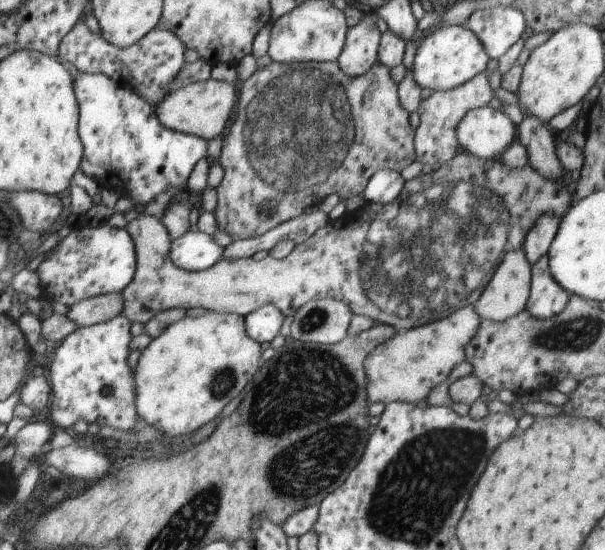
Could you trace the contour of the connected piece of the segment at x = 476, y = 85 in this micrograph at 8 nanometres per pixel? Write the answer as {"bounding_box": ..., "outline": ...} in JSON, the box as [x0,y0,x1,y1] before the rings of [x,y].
{"bounding_box":[414,72,494,165],"outline":[[[486,72],[478,73],[455,89],[434,91],[430,97],[420,103],[417,111],[420,117],[420,125],[417,127],[414,137],[417,161],[420,161],[423,165],[444,164],[456,156],[457,149],[459,149],[456,130],[459,121],[467,111],[486,106],[494,97],[494,92],[489,86],[487,76]]]}

